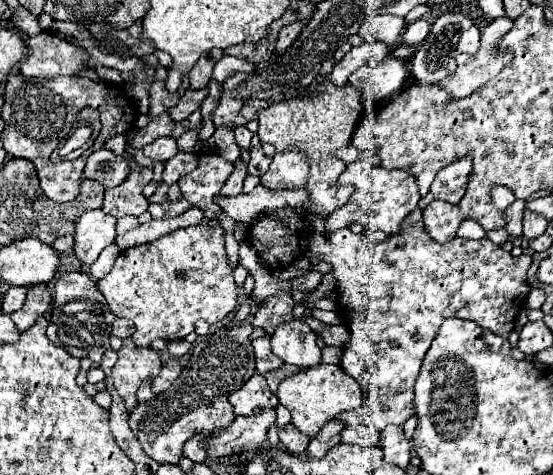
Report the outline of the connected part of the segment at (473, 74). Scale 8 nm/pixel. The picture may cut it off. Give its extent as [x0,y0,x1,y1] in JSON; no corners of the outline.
[441,16,515,98]

